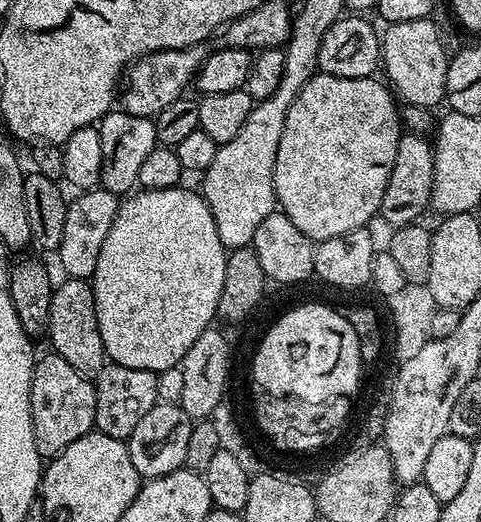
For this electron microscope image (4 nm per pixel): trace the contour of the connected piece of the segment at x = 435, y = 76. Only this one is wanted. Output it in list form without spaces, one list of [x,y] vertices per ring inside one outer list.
[[[429,18],[388,24],[382,32],[382,72],[388,75],[387,83],[394,89],[395,95],[413,108],[435,109],[435,104],[439,100],[441,103],[446,96],[450,52],[444,49],[444,40],[434,21]]]

